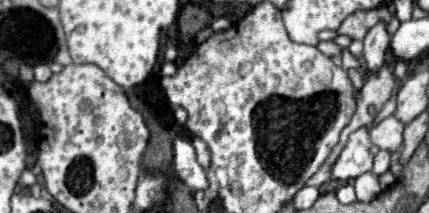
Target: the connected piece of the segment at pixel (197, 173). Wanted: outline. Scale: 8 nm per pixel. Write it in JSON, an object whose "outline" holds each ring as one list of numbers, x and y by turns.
{"outline":[[188,138,174,140,174,172,192,192,208,188,206,170,196,162,194,146]]}

